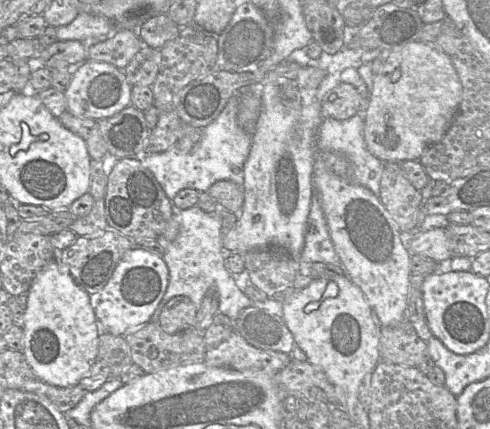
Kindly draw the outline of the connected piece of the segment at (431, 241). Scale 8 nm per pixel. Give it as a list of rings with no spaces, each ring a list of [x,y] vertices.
[[[427,215],[422,226],[416,230],[413,239],[407,244],[409,253],[425,255],[436,263],[454,257],[445,229],[451,225],[446,216]]]

